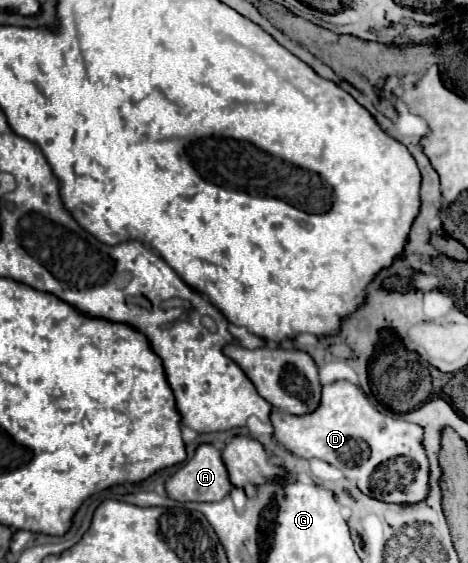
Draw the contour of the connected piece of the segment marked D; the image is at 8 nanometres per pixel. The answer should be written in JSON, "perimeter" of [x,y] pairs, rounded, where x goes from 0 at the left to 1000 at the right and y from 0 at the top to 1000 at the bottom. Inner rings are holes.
{"perimeter":[[[748,677],[688,687],[688,716],[667,737],[615,737],[581,730],[585,776],[628,808],[688,815],[722,829],[761,865],[795,886],[846,897],[889,897],[915,886],[919,819],[902,790],[906,762],[889,751],[812,734]],[[880,847],[880,851],[876,851]]]}

